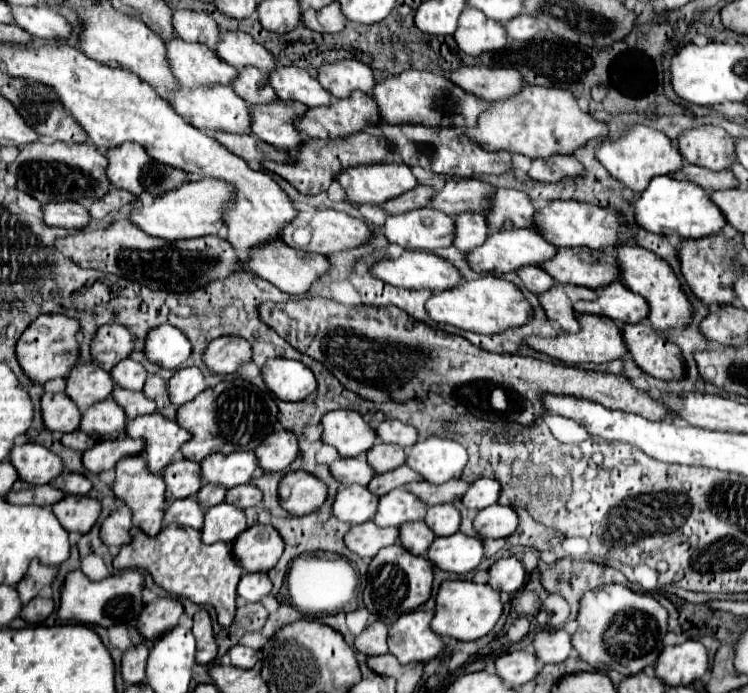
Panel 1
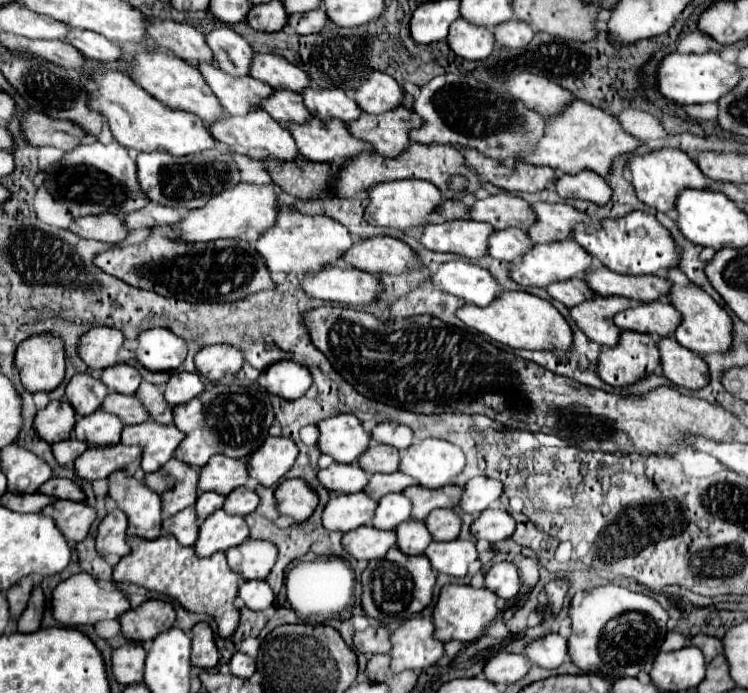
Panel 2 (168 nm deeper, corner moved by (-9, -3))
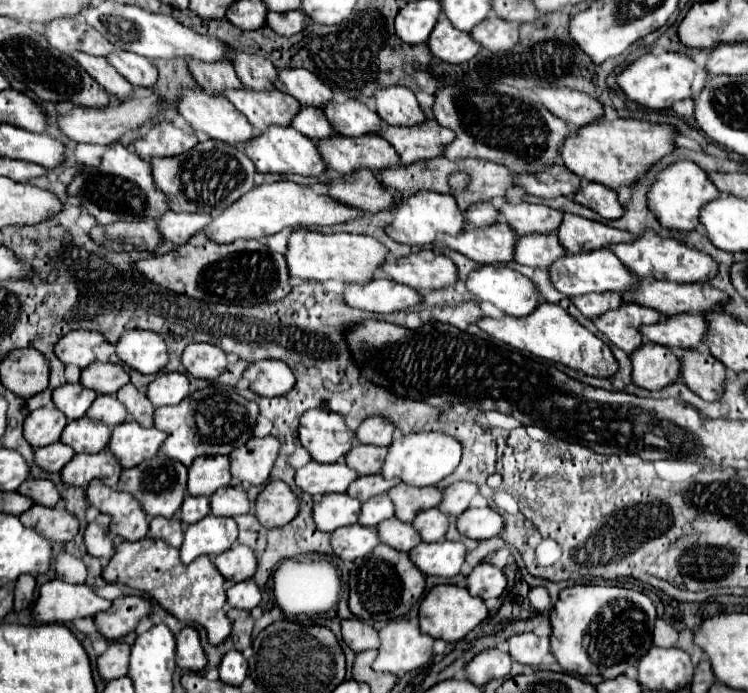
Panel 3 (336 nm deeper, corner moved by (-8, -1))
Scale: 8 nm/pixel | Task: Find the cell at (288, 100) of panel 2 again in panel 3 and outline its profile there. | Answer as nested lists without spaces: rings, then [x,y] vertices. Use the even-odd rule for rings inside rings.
[[[301,106],[299,112],[291,120],[291,126],[295,130],[299,130],[301,134],[305,134],[307,138],[317,138],[317,140],[335,134],[335,130],[329,126],[323,110],[313,108],[313,106]]]

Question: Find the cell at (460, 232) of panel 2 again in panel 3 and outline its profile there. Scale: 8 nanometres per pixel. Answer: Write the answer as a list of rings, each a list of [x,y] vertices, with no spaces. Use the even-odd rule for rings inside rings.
[[[497,222],[493,226],[481,228],[465,226],[457,236],[443,236],[447,248],[461,252],[477,264],[511,262],[515,240],[517,236],[513,234],[507,222]]]

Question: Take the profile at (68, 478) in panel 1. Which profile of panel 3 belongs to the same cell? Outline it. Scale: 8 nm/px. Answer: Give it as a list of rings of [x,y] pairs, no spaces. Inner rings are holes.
[[[51,480],[23,482],[23,486],[17,492],[31,496],[37,504],[43,504],[43,506],[57,506],[61,502],[61,494],[59,494],[57,486]]]

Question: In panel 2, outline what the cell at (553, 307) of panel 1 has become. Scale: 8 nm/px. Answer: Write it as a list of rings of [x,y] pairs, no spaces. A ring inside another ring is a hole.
[[[596,296],[594,300],[586,300],[578,306],[574,306],[570,312],[572,312],[572,318],[576,320],[576,324],[584,330],[584,334],[590,340],[594,340],[602,346],[616,346],[622,330],[612,322],[612,318],[618,312],[628,310],[630,306],[632,306],[632,300],[628,300],[628,298]]]

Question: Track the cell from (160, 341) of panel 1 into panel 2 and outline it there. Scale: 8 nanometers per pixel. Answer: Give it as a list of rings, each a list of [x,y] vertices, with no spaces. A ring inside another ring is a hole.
[[[166,328],[142,330],[136,340],[136,360],[152,372],[174,372],[186,358],[186,342]]]

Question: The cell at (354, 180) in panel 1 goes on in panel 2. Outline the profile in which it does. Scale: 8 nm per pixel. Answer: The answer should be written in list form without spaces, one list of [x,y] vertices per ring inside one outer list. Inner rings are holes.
[[[396,180],[384,182],[370,188],[370,206],[364,212],[364,220],[374,226],[386,226],[394,230],[406,230],[416,226],[426,226],[428,216],[438,212],[442,206],[440,190],[424,180]]]

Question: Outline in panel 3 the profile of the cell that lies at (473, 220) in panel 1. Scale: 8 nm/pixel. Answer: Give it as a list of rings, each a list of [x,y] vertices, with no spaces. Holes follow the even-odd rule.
[[[553,232],[521,236],[517,238],[517,244],[513,248],[513,260],[517,264],[539,266],[539,268],[547,268],[555,258],[563,254],[565,250]]]

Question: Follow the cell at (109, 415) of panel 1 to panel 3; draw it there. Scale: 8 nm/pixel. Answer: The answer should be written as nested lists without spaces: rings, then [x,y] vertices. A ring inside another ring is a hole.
[[[83,416],[65,426],[65,430],[61,434],[61,442],[69,444],[75,452],[95,454],[95,452],[101,452],[109,444],[111,432],[113,432],[113,428],[107,426],[105,422]]]

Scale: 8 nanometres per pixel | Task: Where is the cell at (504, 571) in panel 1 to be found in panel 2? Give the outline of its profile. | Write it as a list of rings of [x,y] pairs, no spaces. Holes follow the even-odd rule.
[[[500,562],[494,564],[486,576],[484,576],[484,588],[488,588],[490,592],[494,592],[500,598],[514,598],[520,590],[522,582],[520,582],[520,574],[518,568],[510,562]]]

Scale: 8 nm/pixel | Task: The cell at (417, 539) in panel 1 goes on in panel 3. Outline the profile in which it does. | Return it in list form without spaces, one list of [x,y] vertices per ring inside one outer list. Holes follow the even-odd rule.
[[[389,518],[389,520],[381,522],[377,526],[377,532],[379,532],[379,540],[383,544],[389,544],[391,548],[395,548],[399,552],[409,552],[413,546],[417,546],[417,542],[421,542],[413,524],[401,522],[399,518]]]

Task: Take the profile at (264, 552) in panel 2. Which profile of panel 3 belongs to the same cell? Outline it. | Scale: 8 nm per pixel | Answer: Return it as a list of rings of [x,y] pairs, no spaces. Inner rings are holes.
[[[235,544],[215,558],[215,566],[217,570],[221,570],[227,586],[231,586],[253,578],[253,574],[257,572],[257,556],[253,554],[253,550],[249,550],[249,546]]]

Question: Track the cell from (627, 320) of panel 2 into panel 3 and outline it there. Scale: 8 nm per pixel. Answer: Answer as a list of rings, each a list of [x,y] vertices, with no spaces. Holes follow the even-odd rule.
[[[673,314],[661,318],[657,324],[641,326],[641,334],[645,340],[667,348],[697,348],[705,328],[701,314]]]

